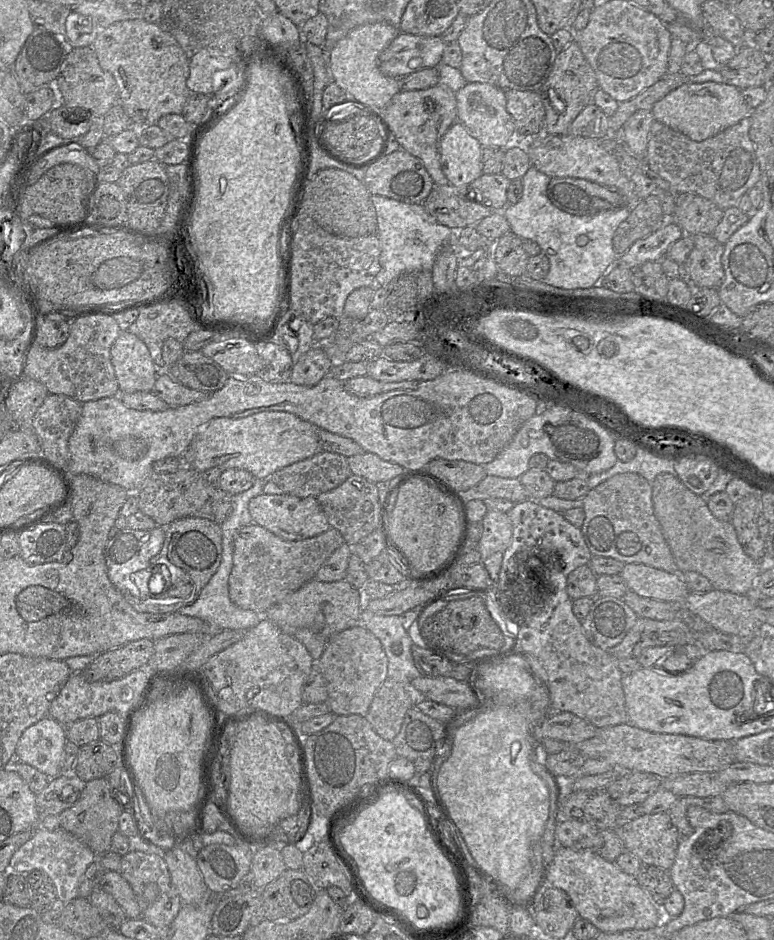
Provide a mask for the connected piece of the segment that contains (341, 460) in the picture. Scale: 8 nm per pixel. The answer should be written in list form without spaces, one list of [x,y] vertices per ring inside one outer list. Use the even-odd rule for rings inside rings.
[[[320,451],[275,471],[270,480],[284,493],[305,498],[317,497],[336,488],[351,474],[347,457],[334,452]]]

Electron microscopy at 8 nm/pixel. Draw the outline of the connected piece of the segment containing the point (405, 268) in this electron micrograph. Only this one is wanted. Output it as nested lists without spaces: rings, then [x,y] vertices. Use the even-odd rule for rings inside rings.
[[[371,195],[371,201],[380,242],[380,271],[375,278],[375,287],[387,287],[403,273],[431,272],[440,249],[454,241],[454,232],[458,231],[433,221],[423,204],[407,204],[378,195]]]

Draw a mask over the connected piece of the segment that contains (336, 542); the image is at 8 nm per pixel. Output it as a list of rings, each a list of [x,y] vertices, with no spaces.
[[[253,522],[243,526],[234,538],[233,567],[229,577],[230,600],[240,608],[265,614],[269,608],[315,579],[322,564],[343,543],[341,533],[333,527],[311,538],[289,541]]]

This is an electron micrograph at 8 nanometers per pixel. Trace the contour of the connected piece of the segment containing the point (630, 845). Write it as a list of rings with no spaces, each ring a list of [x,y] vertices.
[[[668,812],[644,814],[614,829],[621,837],[625,849],[637,856],[643,865],[657,866],[665,870],[672,867],[681,835],[672,824]]]

